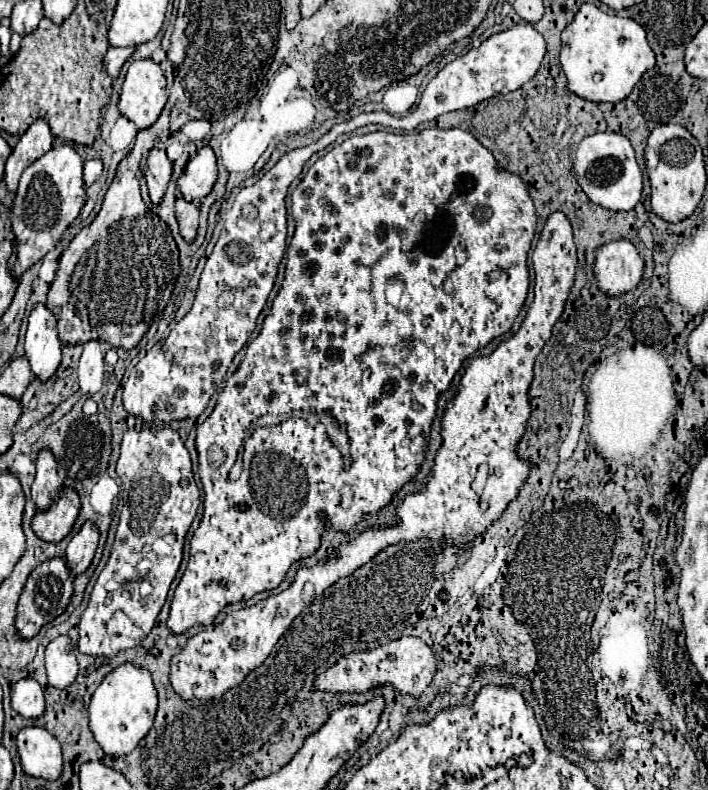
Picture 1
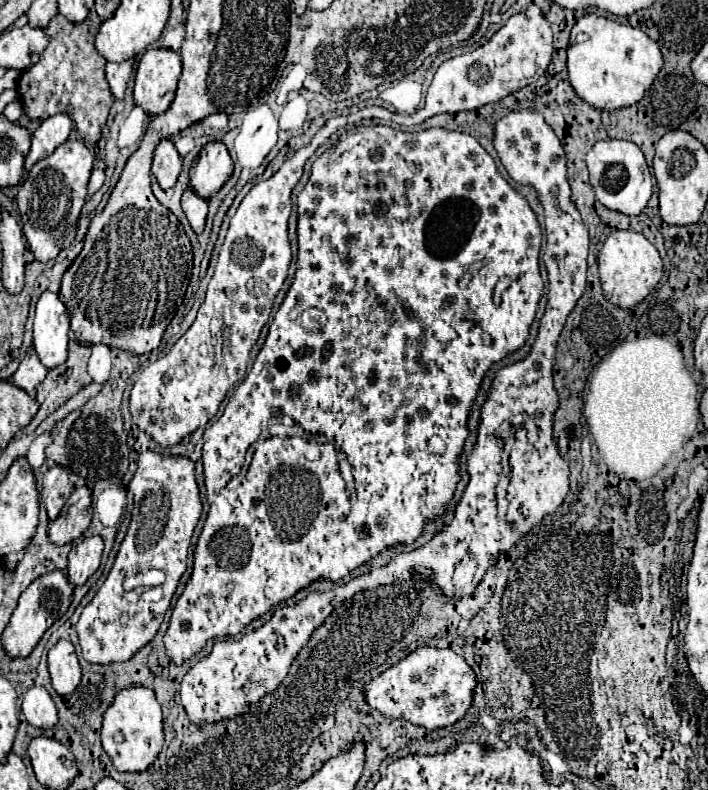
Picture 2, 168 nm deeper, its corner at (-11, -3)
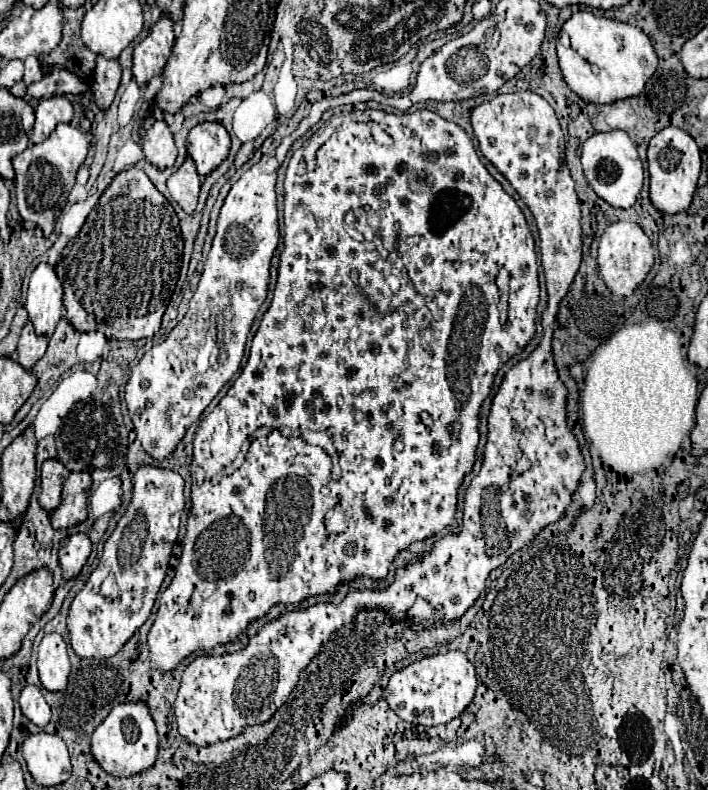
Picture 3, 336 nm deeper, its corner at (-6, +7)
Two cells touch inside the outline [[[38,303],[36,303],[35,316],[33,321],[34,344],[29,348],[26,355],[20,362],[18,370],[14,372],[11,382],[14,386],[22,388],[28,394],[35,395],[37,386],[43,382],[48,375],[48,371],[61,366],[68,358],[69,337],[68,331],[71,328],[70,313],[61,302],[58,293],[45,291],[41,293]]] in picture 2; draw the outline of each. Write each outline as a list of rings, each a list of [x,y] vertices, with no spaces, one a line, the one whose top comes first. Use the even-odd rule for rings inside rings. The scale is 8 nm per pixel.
[[[45,291],[41,294],[35,305],[33,347],[42,365],[50,371],[68,358],[70,313],[58,293]]]
[[[34,347],[28,349],[17,369],[11,378],[12,384],[34,396],[37,386],[48,375],[48,369],[40,362]]]

